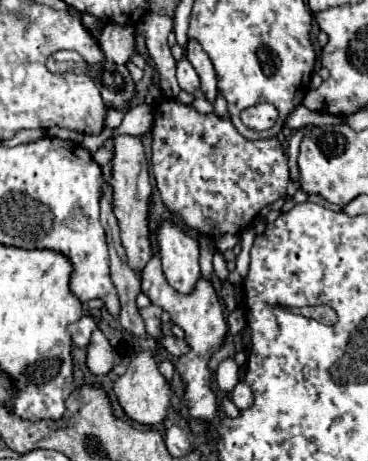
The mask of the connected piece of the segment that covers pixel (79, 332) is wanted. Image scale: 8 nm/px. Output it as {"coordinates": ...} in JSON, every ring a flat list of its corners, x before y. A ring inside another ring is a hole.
{"coordinates":[[82,316,78,322,70,324,68,330,70,330,70,336,72,336,72,340,74,340,74,346,78,346,78,348,88,346,90,336,92,336,92,332,94,332,96,328,98,328,98,322,92,320,90,316]]}

